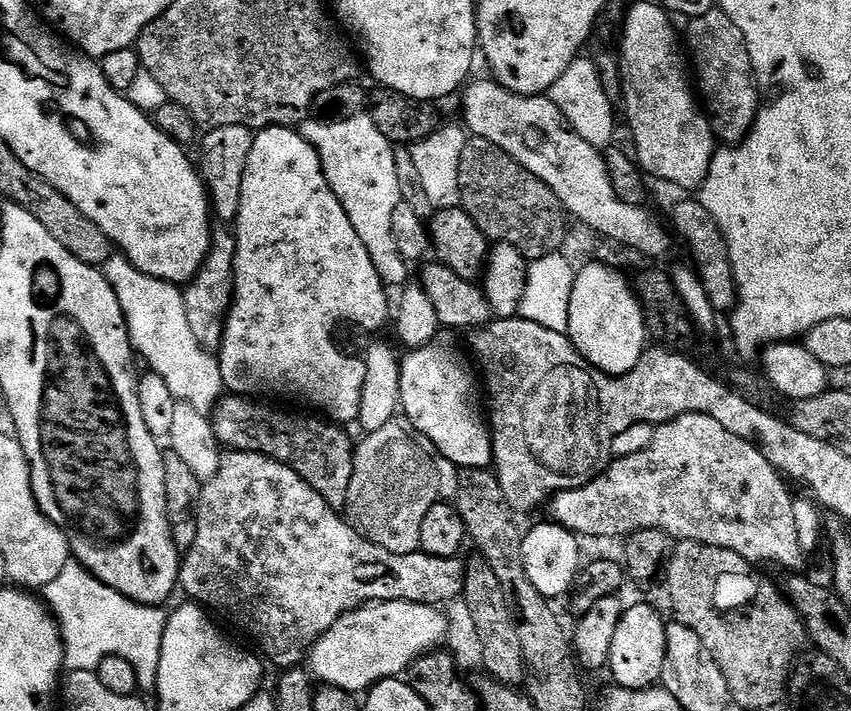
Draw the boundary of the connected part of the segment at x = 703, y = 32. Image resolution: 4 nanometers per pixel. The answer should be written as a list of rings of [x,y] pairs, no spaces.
[[[713,10],[697,16],[689,24],[692,25],[688,28],[688,48],[686,44],[686,52],[690,57],[691,71],[692,68],[696,71],[696,80],[694,76],[695,91],[702,101],[703,111],[712,125],[712,131],[717,141],[728,146],[735,146],[743,141],[752,129],[753,124],[756,123],[756,111],[759,110],[762,103],[756,81],[752,75],[750,54],[746,50],[738,26],[734,26],[734,22],[722,10]]]

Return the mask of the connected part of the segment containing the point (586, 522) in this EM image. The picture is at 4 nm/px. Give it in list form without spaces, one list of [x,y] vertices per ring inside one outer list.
[[[682,414],[678,418],[667,420],[665,424],[659,425],[653,431],[652,441],[650,446],[646,446],[646,450],[638,450],[638,454],[615,457],[600,475],[590,482],[586,482],[586,486],[578,486],[574,490],[566,490],[552,497],[550,501],[551,519],[555,523],[561,524],[566,530],[576,533],[577,537],[580,538],[585,538],[584,536],[620,536],[619,538],[627,538],[638,530],[653,528],[670,534],[673,541],[676,542],[693,540],[706,546],[725,548],[742,558],[746,558],[749,564],[753,566],[777,564],[780,568],[788,568],[784,570],[796,570],[799,569],[796,567],[806,558],[806,552],[799,546],[798,533],[795,530],[794,517],[791,513],[794,496],[792,492],[788,493],[787,486],[789,487],[785,477],[781,476],[774,466],[770,466],[770,462],[766,462],[766,458],[751,440],[743,440],[738,438],[738,434],[730,434],[730,430],[725,430],[722,427],[722,422],[714,422],[714,418],[710,418],[706,414]]]

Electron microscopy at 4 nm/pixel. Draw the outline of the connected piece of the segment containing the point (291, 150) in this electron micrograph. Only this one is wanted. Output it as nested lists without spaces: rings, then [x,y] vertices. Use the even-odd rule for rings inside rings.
[[[261,128],[253,135],[250,154],[246,158],[246,174],[242,174],[242,202],[238,206],[238,214],[234,221],[236,237],[235,263],[235,297],[224,321],[223,343],[218,351],[220,369],[225,389],[237,396],[249,398],[272,398],[268,396],[285,396],[288,400],[301,400],[309,404],[317,413],[323,414],[329,421],[341,426],[348,426],[351,420],[361,419],[360,403],[362,402],[362,386],[366,379],[366,366],[358,355],[347,356],[344,353],[352,334],[364,336],[378,331],[390,318],[390,304],[380,305],[380,295],[386,286],[366,250],[362,246],[362,238],[358,238],[358,230],[350,222],[342,202],[334,194],[326,174],[322,170],[322,162],[304,137],[296,128]]]

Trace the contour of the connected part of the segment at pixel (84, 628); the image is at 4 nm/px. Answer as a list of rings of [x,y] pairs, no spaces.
[[[75,562],[67,564],[62,574],[48,584],[46,603],[60,626],[64,662],[71,671],[93,671],[92,656],[121,656],[130,662],[130,666],[134,666],[136,683],[141,689],[155,689],[162,638],[169,617],[163,607],[135,604],[101,580],[95,580],[81,564]]]

